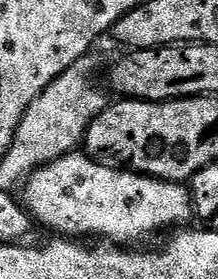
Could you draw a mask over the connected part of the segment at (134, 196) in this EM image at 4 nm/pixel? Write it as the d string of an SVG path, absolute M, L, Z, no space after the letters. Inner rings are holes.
M85 152L65 154L52 164L35 170L26 179L20 198L35 223L39 227L47 226L48 229L55 230L55 235L71 240L105 240L123 248L145 243L142 242L145 238L150 238L161 230L173 231L175 228L185 227L189 223L186 221L194 218L194 200L183 183L165 182L147 174L137 174L135 170L105 166L92 161Z

